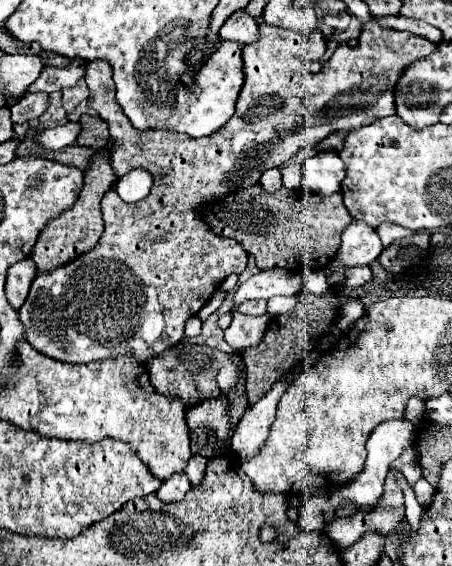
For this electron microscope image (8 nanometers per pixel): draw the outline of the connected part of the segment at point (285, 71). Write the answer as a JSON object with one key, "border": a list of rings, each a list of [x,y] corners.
{"border":[[[370,20],[370,24],[362,24],[360,28],[358,78],[352,78],[352,90],[326,92],[326,88],[318,88],[318,82],[310,84],[312,74],[308,70],[310,62],[320,60],[320,56],[326,52],[322,34],[316,30],[304,36],[262,22],[260,40],[242,48],[244,72],[248,70],[248,82],[244,80],[242,92],[236,100],[234,116],[218,132],[202,138],[192,138],[170,130],[138,132],[114,98],[116,88],[112,82],[110,64],[102,60],[90,62],[84,74],[86,84],[90,88],[88,106],[94,108],[108,124],[112,139],[112,167],[117,179],[134,168],[144,168],[152,174],[154,186],[150,196],[136,204],[126,204],[116,194],[116,190],[110,188],[102,198],[102,216],[106,228],[98,246],[66,266],[60,266],[52,272],[38,272],[26,302],[18,310],[26,340],[38,352],[60,362],[88,364],[106,358],[116,360],[118,356],[130,352],[140,366],[146,366],[148,360],[160,356],[162,352],[178,344],[184,336],[186,320],[190,316],[196,316],[196,312],[210,300],[212,292],[224,282],[228,274],[242,272],[246,268],[244,248],[236,240],[212,234],[210,228],[194,212],[194,206],[204,196],[202,188],[208,188],[208,196],[226,196],[234,190],[248,188],[260,180],[264,170],[282,166],[300,148],[316,146],[332,132],[354,130],[372,124],[374,120],[396,114],[394,86],[404,72],[402,68],[414,60],[430,56],[430,52],[434,50],[436,44],[422,36],[382,28],[382,24]]]}

